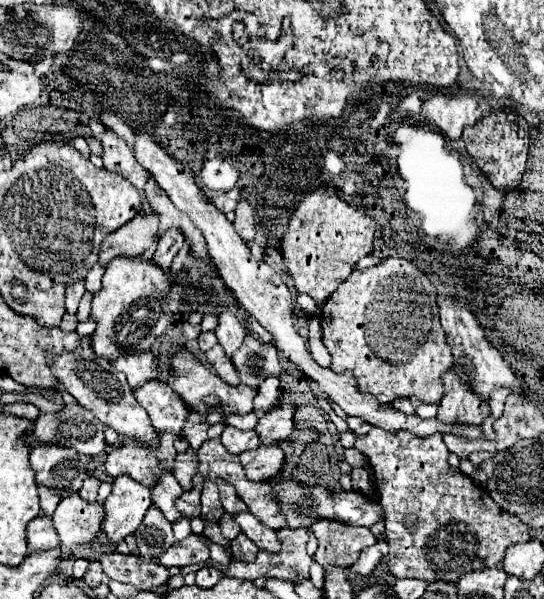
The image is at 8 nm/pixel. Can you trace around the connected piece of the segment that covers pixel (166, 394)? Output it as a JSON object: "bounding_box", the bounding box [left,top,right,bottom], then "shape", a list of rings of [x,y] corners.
{"bounding_box":[134,379,188,437],"shape":[[[154,379],[134,391],[138,403],[148,411],[156,431],[168,431],[182,437],[184,421],[188,421],[188,405],[170,389],[168,383]]]}

